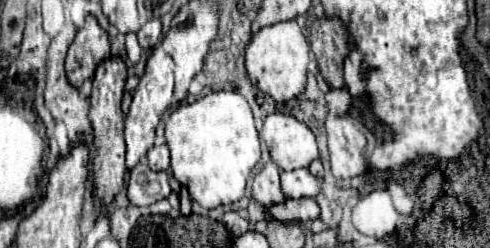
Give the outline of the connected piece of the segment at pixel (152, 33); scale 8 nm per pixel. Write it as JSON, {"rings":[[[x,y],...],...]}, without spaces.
{"rings":[[[154,17],[146,25],[140,27],[138,41],[140,41],[142,49],[152,49],[160,41],[160,35],[162,35],[162,23],[160,23],[160,19]]]}

